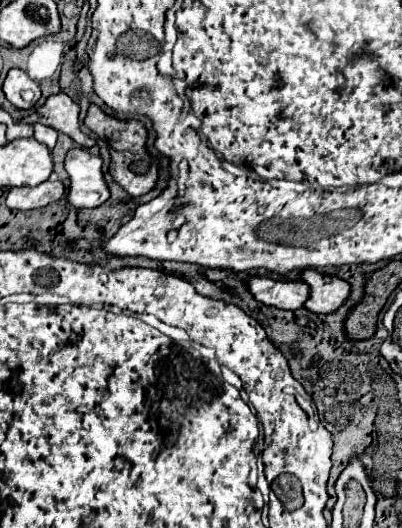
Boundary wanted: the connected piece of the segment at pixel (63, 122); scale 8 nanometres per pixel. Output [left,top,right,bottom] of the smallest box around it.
[23,94,95,148]

